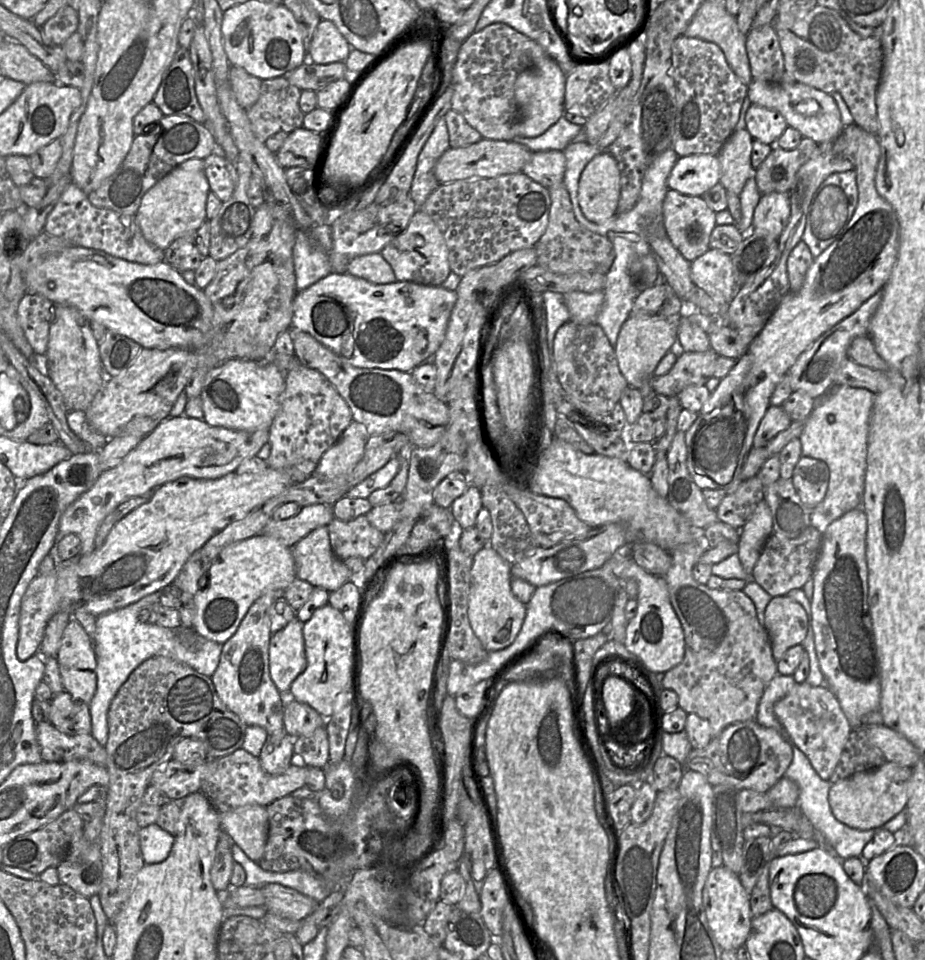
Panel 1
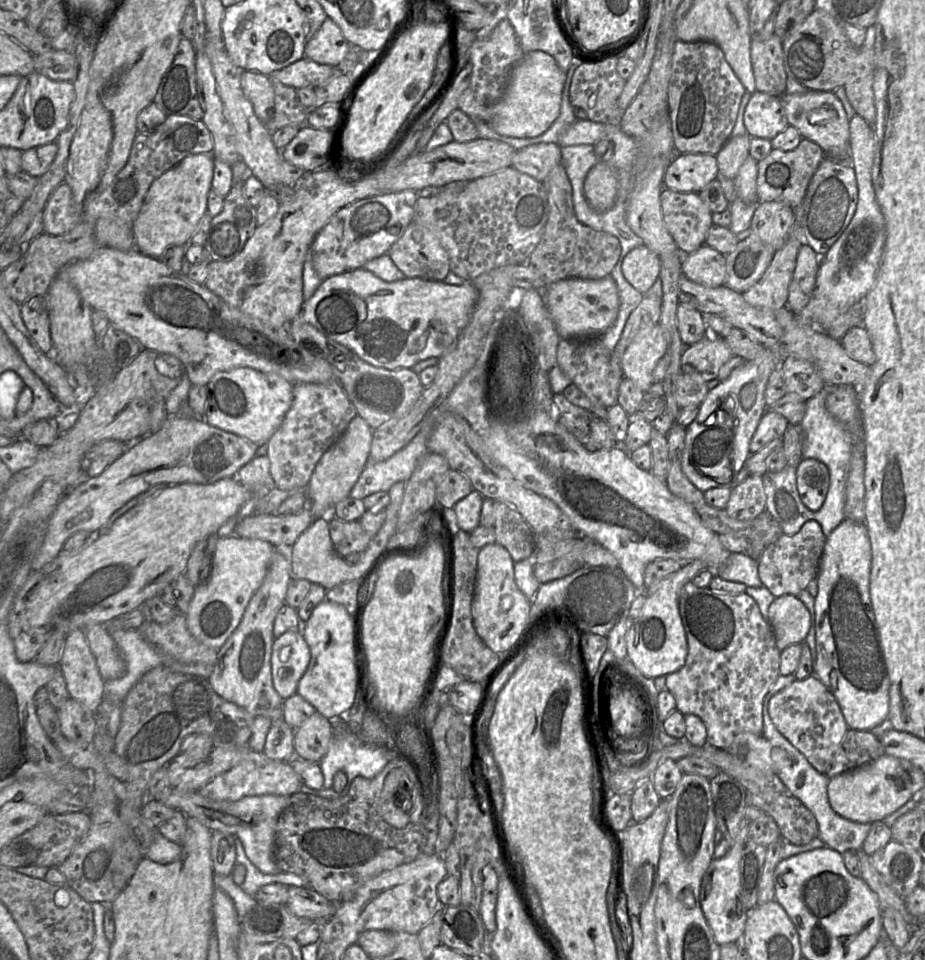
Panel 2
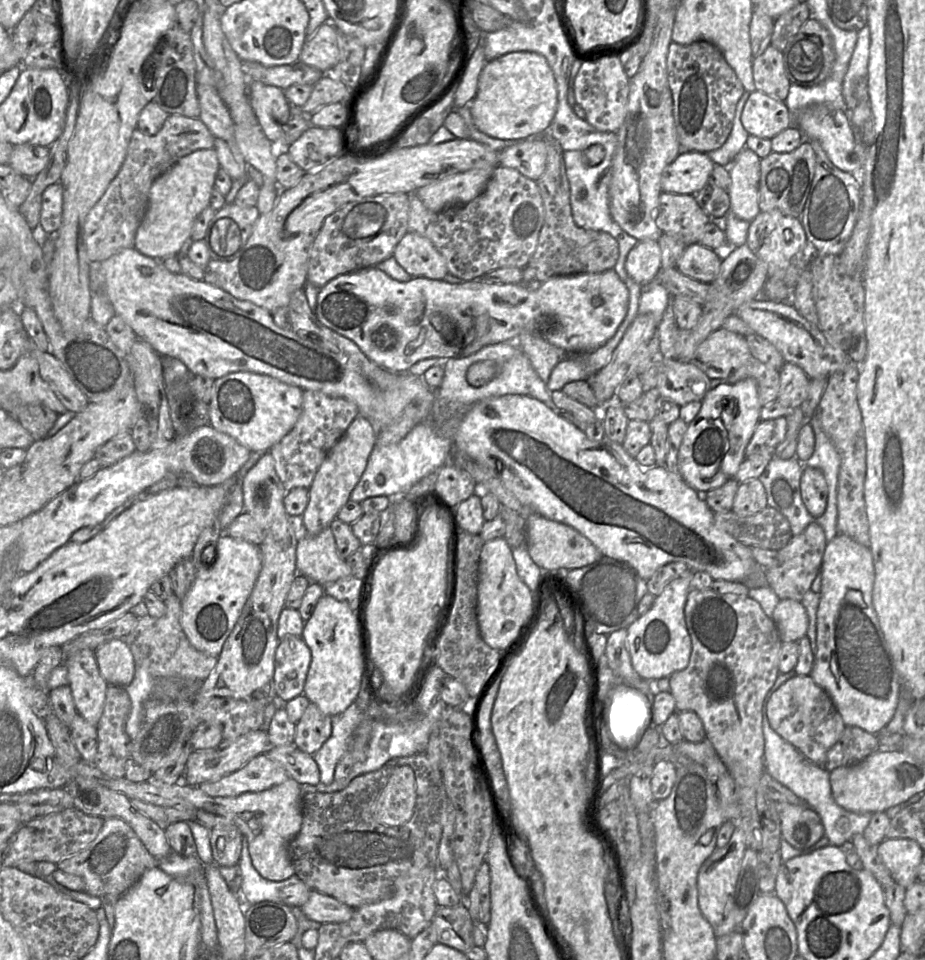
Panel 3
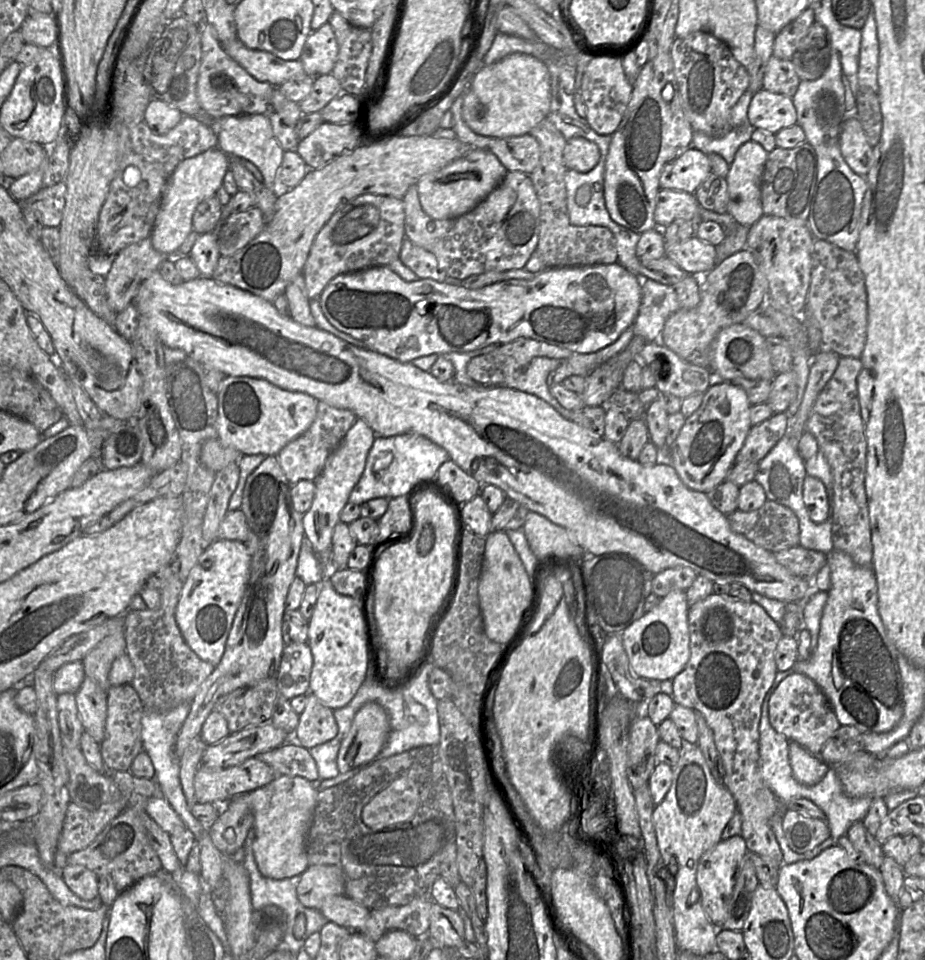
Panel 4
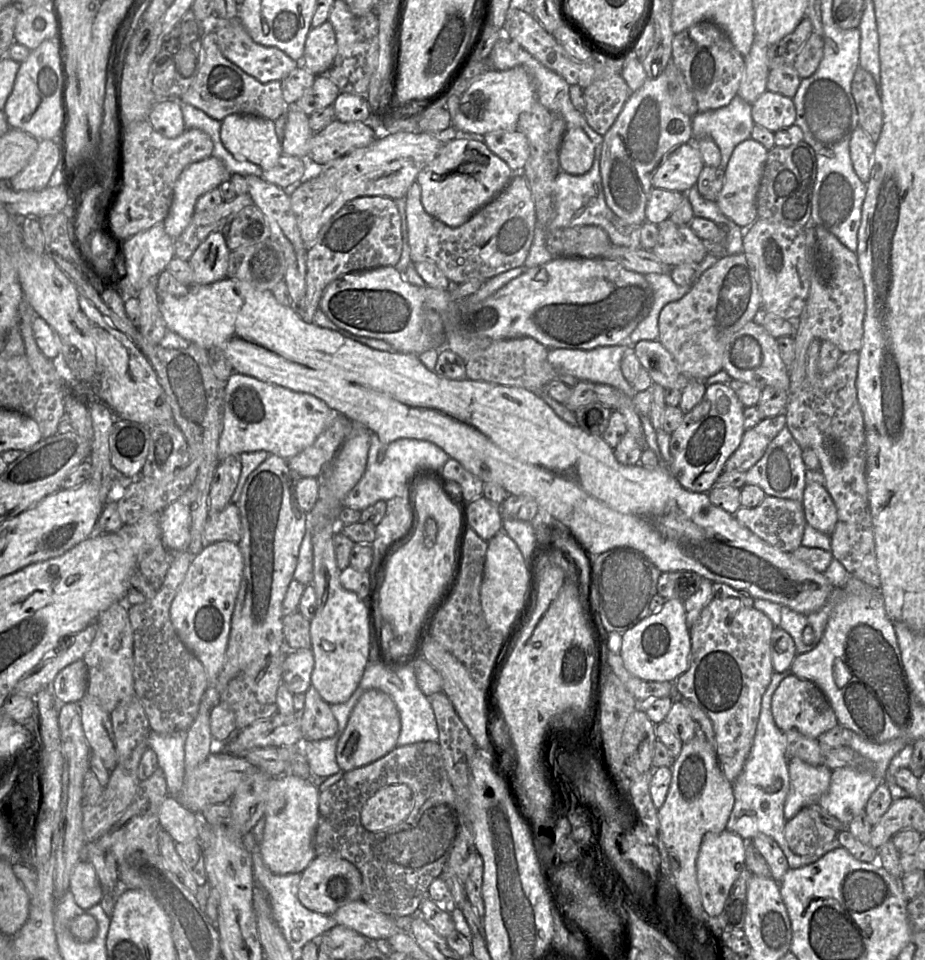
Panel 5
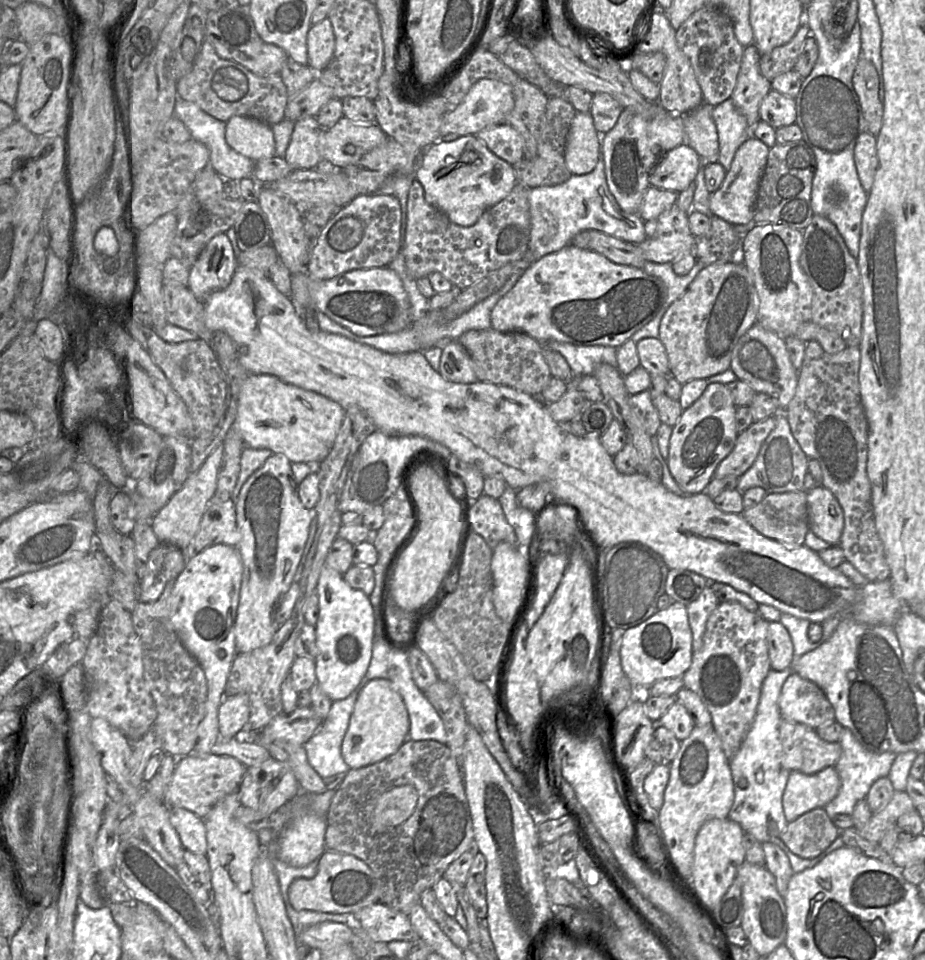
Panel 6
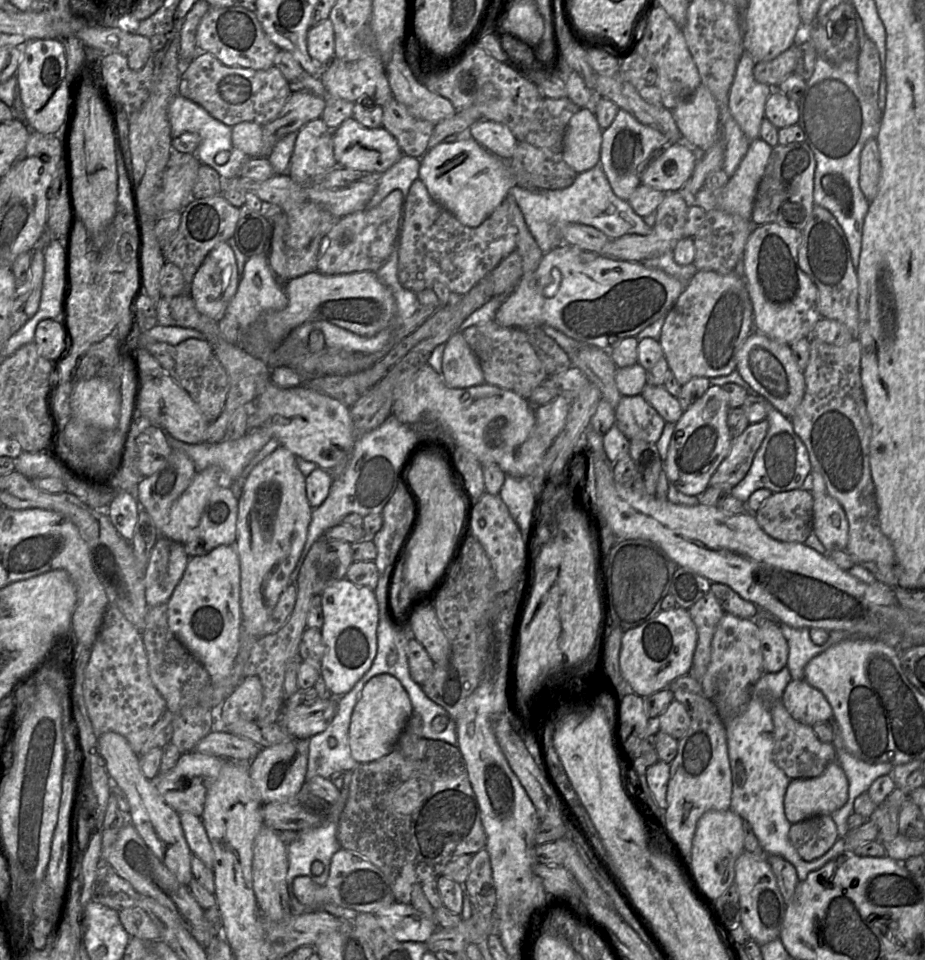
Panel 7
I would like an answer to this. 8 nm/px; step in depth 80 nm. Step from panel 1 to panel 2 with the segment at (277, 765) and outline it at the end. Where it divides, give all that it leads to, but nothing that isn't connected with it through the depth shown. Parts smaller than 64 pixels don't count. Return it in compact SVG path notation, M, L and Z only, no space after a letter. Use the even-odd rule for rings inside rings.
M284 718L272 721L264 743L264 754L272 760L289 761L295 756L294 735L295 730Z

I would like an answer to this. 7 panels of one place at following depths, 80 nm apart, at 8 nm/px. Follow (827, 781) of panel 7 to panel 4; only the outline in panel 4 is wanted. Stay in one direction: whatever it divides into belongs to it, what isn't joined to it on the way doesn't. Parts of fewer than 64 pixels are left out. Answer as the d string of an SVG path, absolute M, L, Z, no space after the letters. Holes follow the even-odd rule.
M796 742L789 743L789 760L795 779L807 786L819 783L830 766Z

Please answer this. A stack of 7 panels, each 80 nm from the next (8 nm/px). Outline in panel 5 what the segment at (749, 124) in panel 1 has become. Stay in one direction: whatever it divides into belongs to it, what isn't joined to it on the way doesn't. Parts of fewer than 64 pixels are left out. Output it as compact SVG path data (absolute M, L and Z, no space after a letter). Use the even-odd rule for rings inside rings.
M766 90L752 104L751 115L755 125L775 133L795 123L796 108L792 98Z

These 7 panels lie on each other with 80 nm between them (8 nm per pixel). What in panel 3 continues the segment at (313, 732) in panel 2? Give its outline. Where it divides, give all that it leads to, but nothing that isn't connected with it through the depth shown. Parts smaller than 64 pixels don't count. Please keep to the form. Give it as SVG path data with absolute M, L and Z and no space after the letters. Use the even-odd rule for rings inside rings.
M310 702L301 719L296 723L294 744L303 752L313 755L330 738L332 718L322 713Z

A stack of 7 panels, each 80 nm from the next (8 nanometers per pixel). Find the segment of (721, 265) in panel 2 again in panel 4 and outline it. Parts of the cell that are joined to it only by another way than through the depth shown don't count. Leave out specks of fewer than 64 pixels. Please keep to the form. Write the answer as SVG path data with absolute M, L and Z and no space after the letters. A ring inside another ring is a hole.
M696 236L678 243L665 243L665 256L687 274L702 276L716 266L715 247Z

